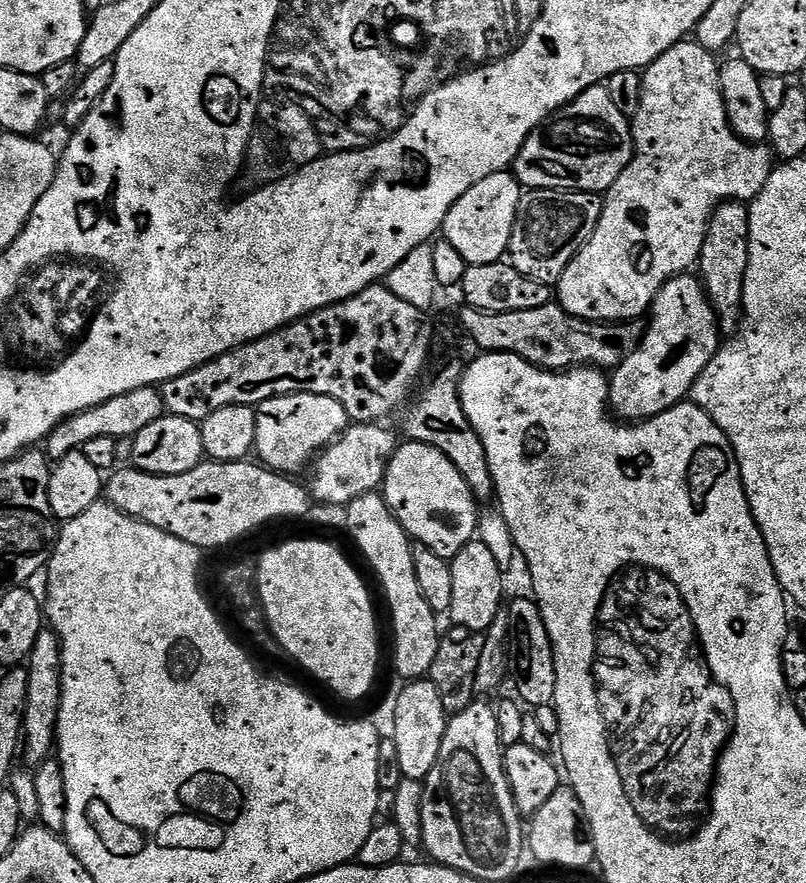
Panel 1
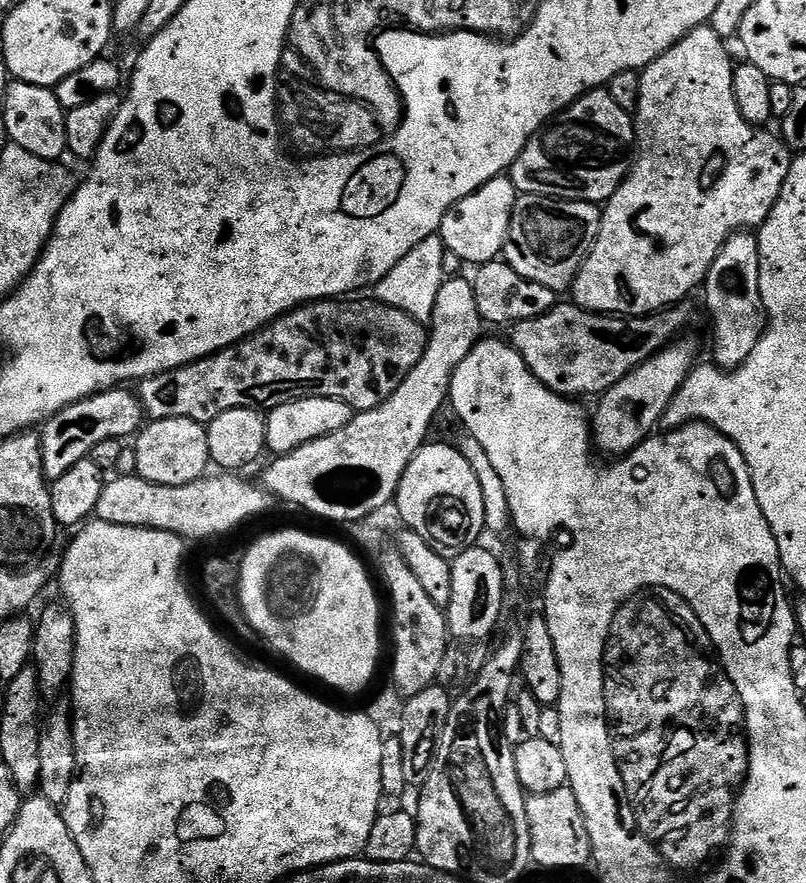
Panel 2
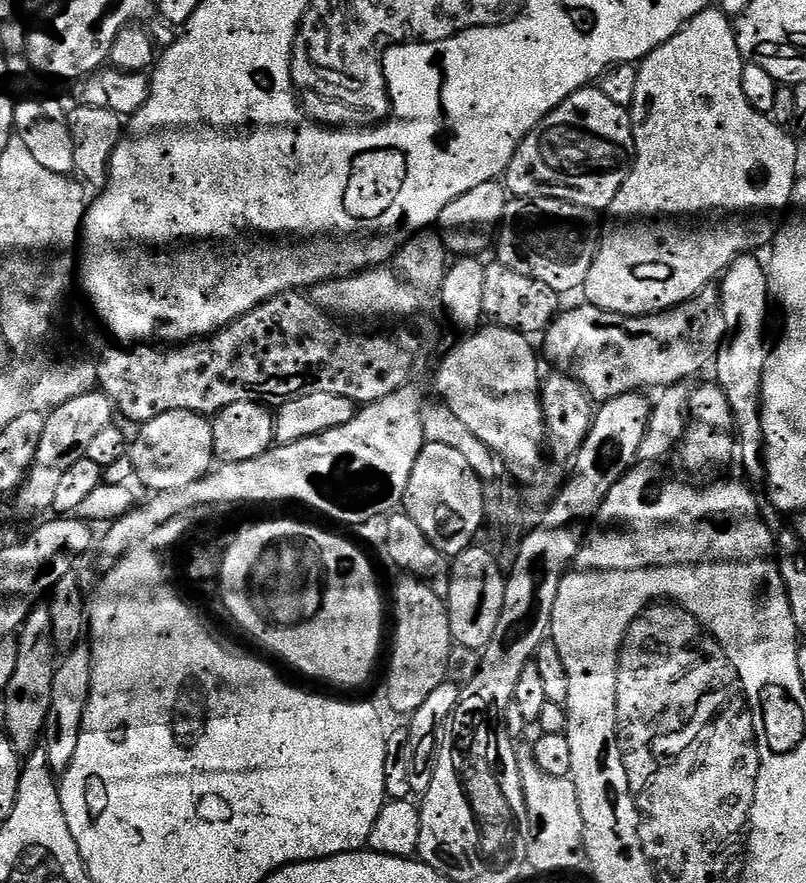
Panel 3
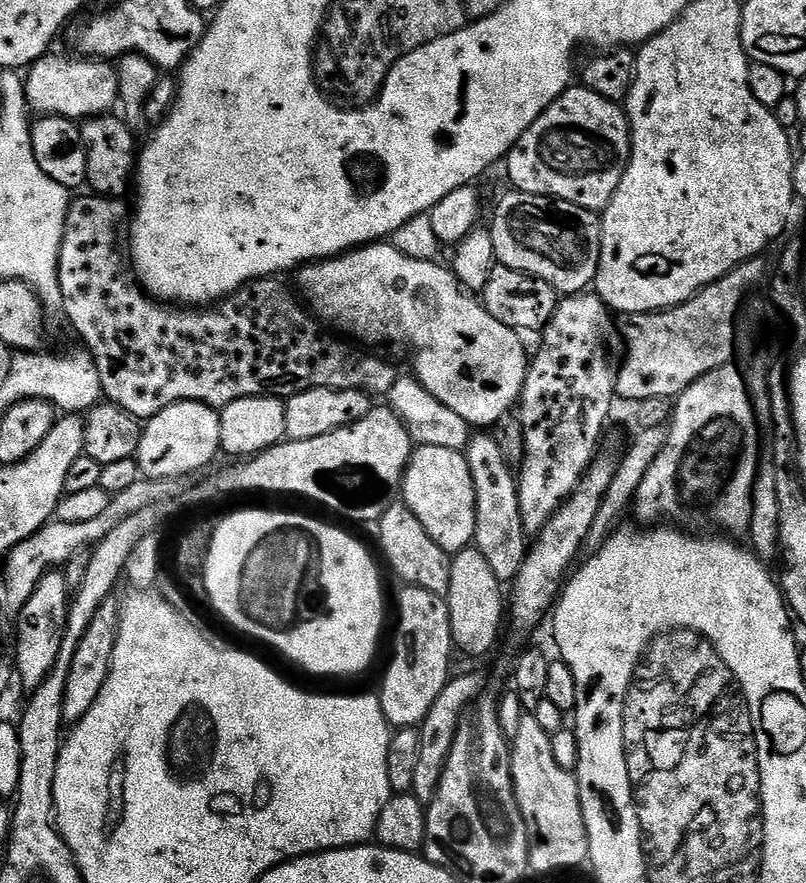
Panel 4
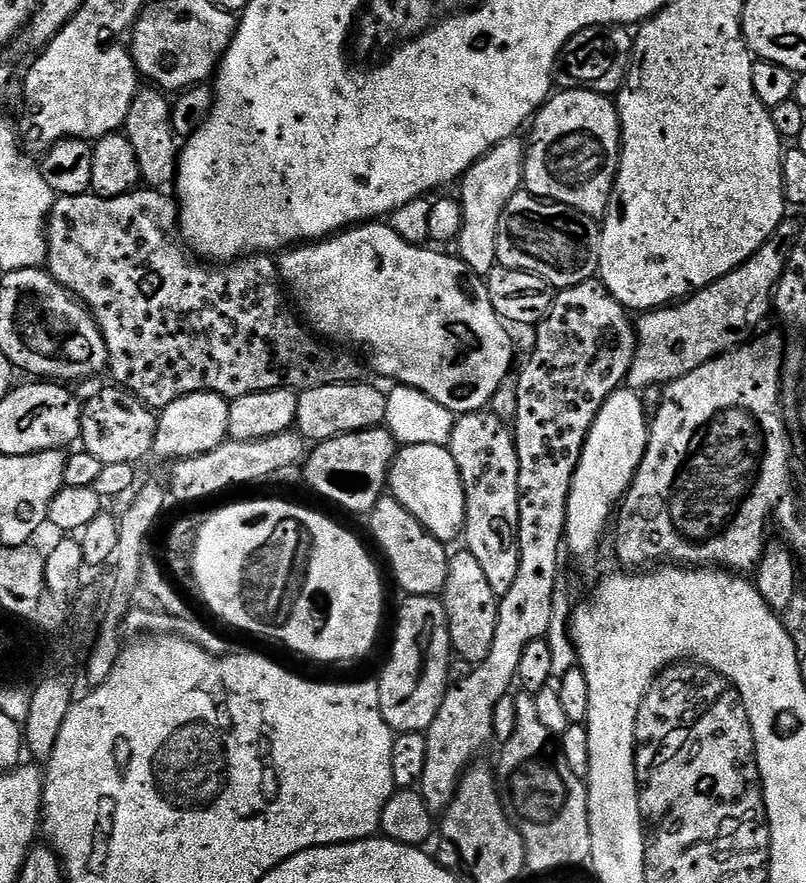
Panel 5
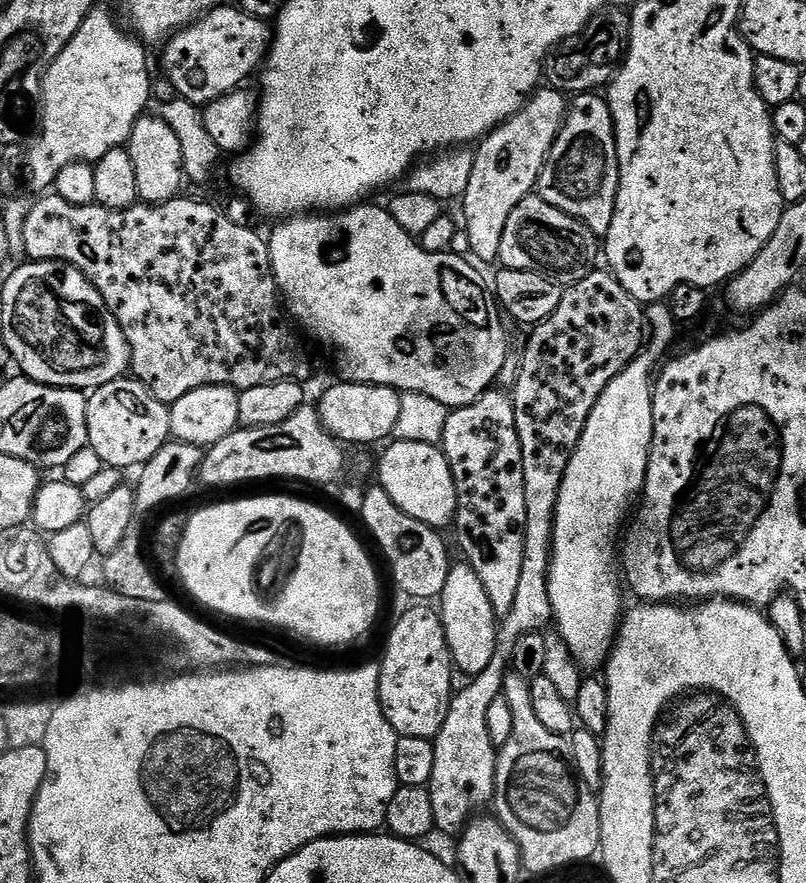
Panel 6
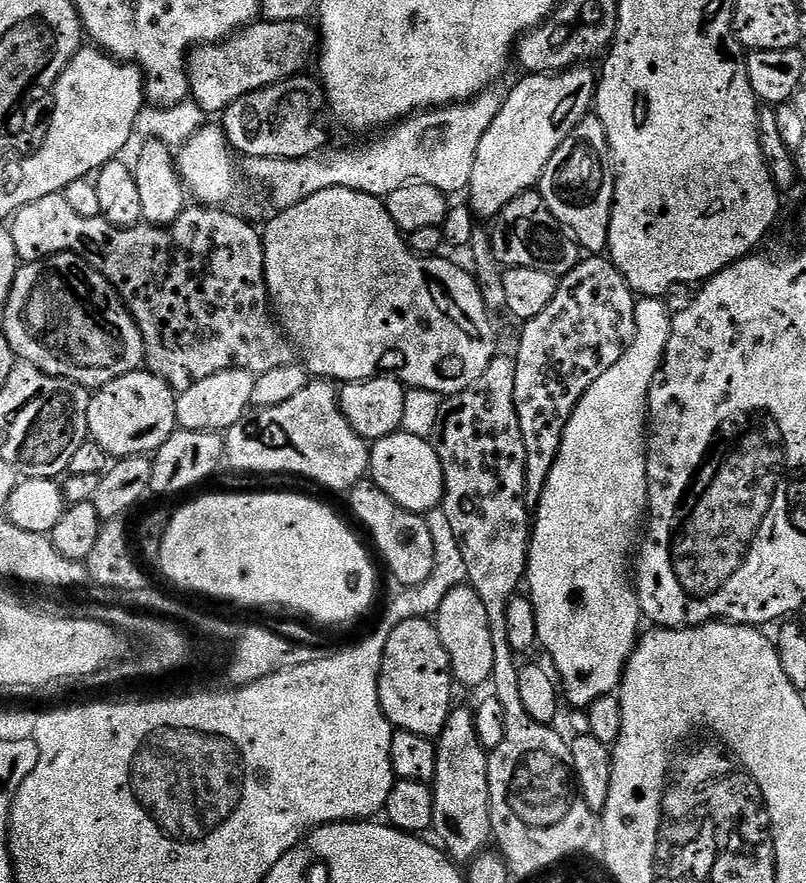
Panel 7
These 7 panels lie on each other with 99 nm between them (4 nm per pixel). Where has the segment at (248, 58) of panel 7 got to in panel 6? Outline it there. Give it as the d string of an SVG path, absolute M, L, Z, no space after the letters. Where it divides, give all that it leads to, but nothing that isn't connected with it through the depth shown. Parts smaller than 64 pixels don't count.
M215 8L213 12L205 12L199 20L168 37L162 48L163 79L171 82L179 99L205 106L222 95L237 91L243 85L240 83L252 75L253 79L265 63L273 40L269 25L243 8Z

